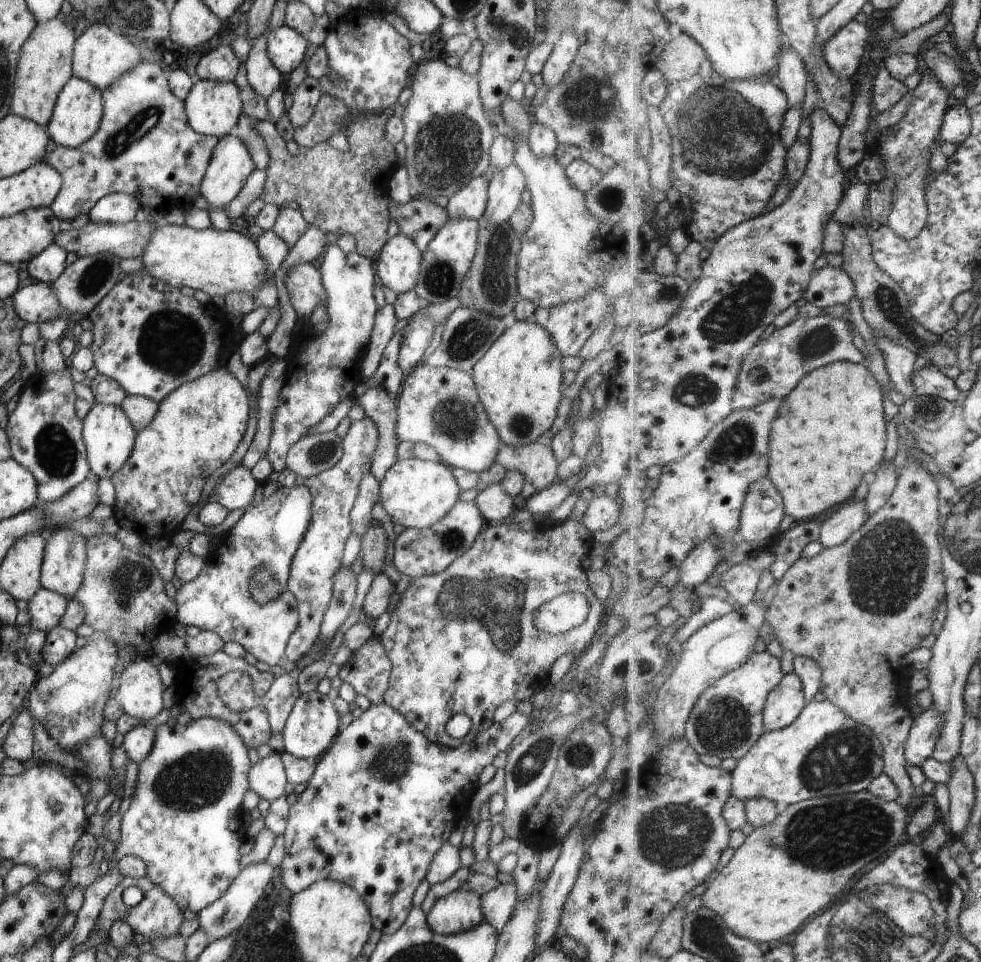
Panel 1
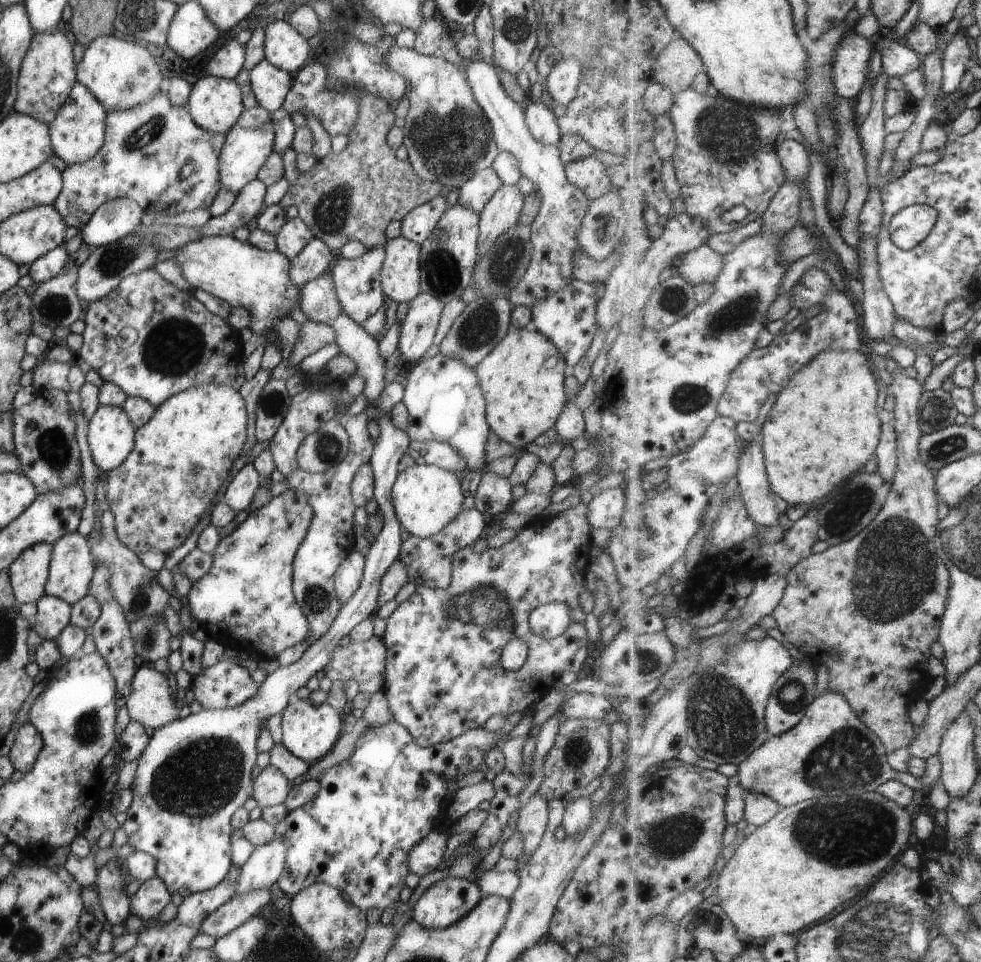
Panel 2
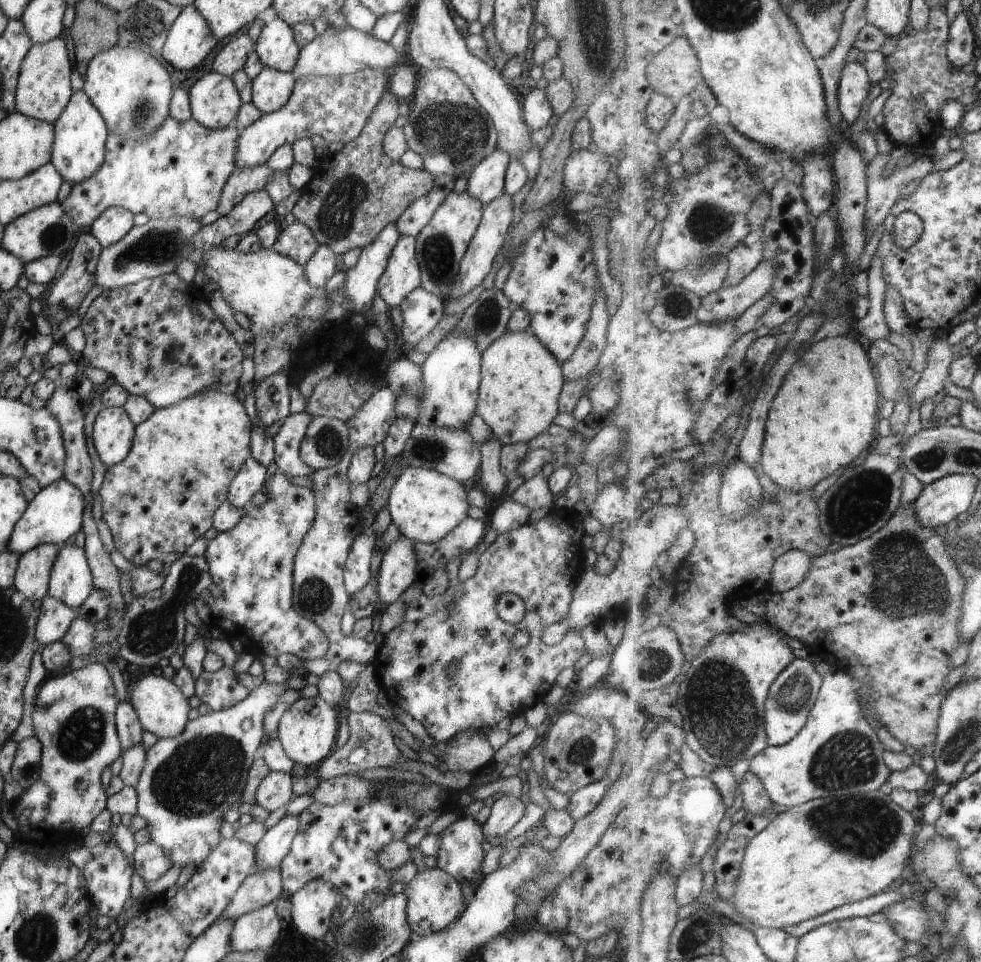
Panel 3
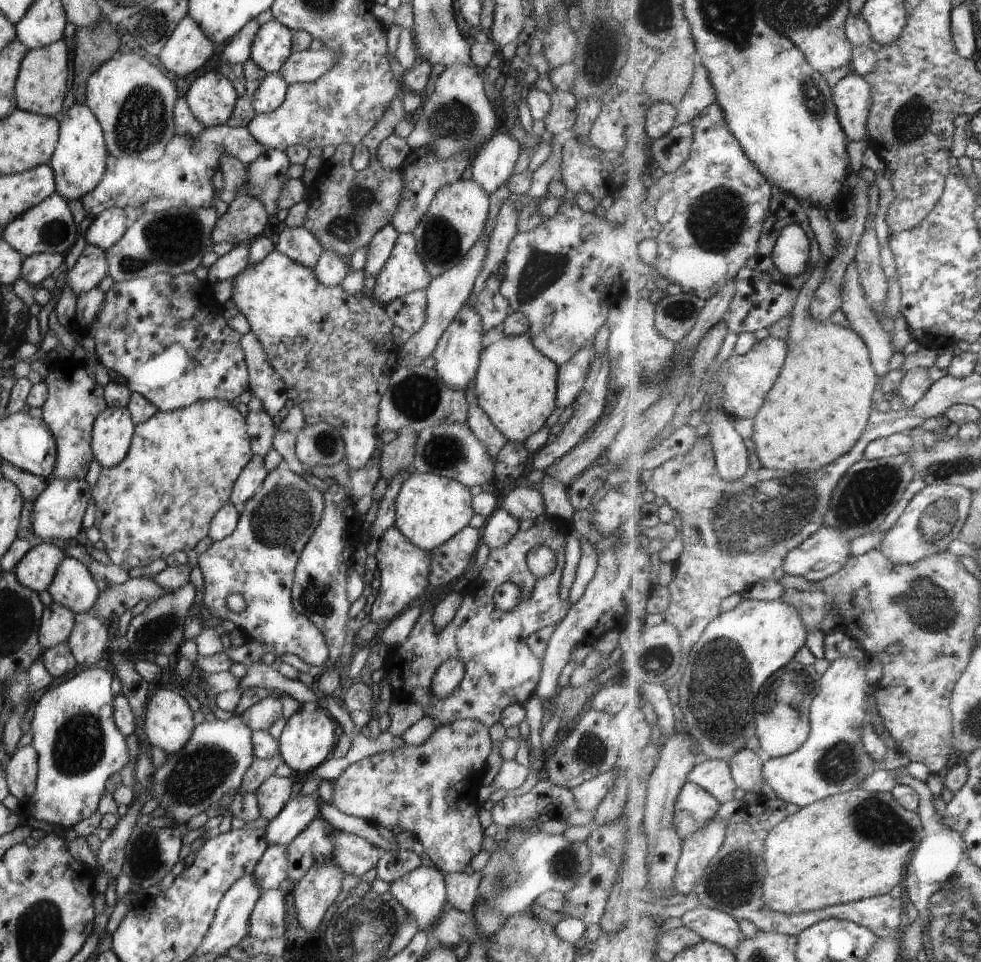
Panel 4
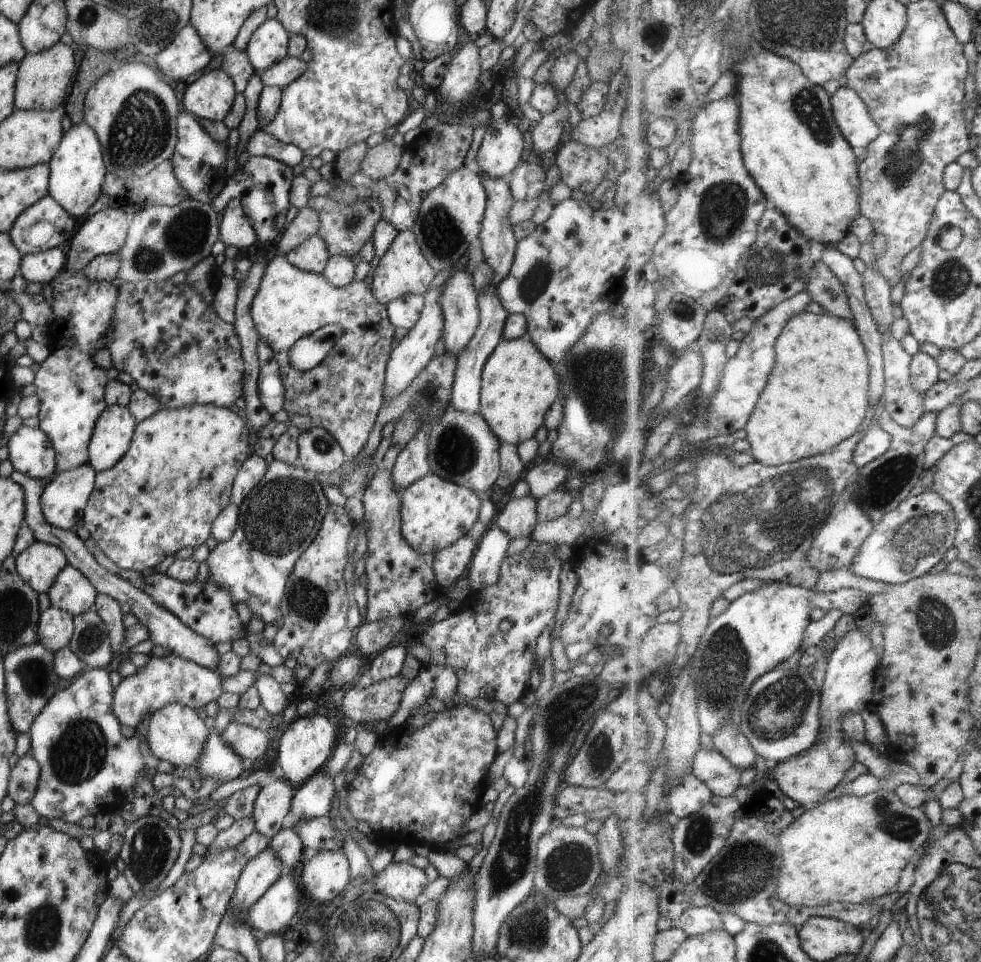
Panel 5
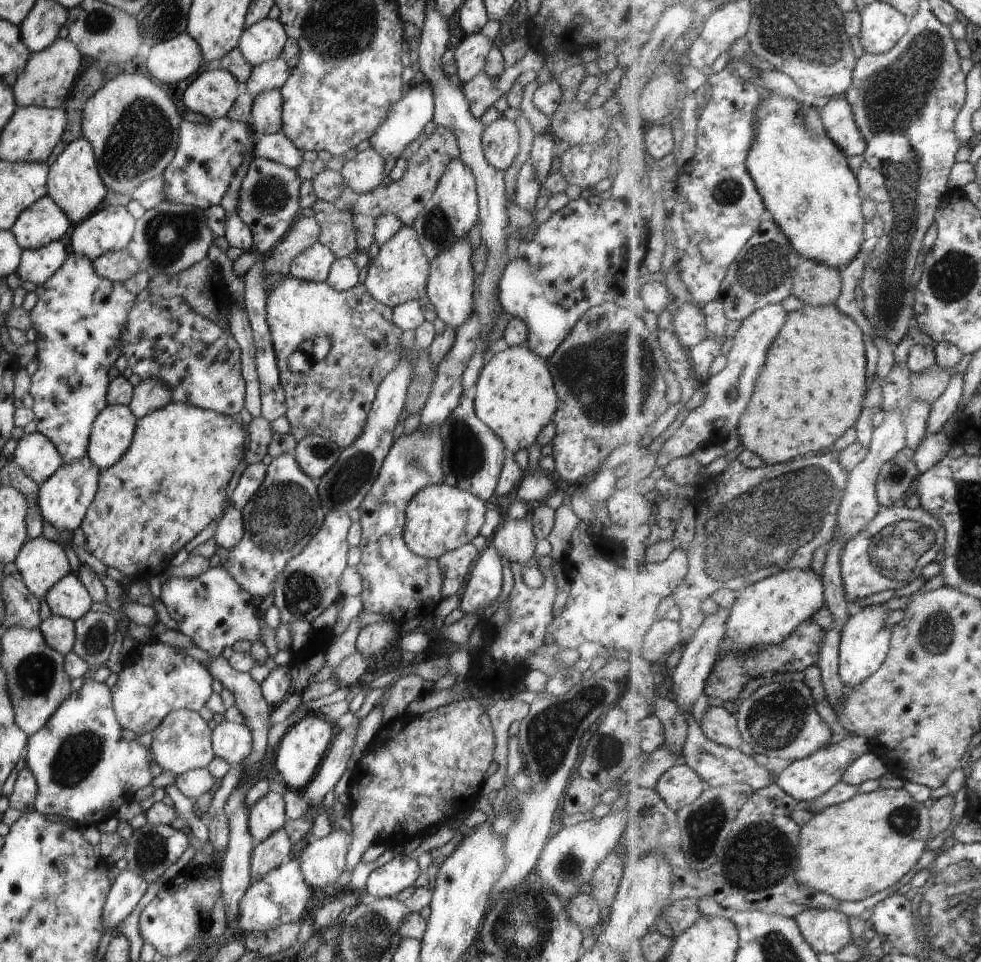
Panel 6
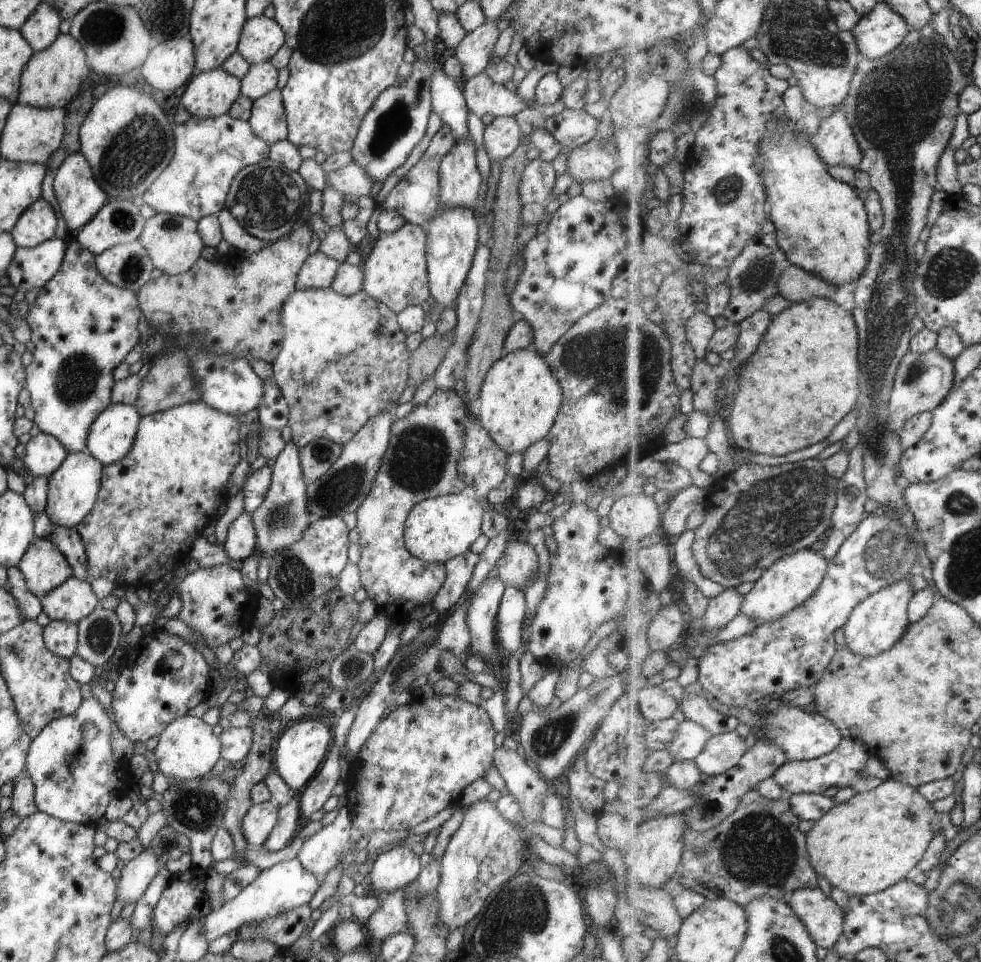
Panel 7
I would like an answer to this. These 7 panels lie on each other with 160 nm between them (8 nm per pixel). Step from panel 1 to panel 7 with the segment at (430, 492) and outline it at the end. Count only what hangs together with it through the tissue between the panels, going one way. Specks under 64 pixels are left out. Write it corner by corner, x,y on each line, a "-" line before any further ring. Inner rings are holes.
441,494
419,500
409,510
404,527
405,549
420,560
433,563
445,563
466,552
473,541
480,535
482,514
485,510
479,499
467,498
461,494

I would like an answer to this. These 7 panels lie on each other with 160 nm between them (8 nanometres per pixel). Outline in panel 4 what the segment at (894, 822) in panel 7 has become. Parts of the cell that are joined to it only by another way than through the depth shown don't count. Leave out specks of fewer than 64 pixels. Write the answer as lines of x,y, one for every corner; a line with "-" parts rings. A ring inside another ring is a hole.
851,790
834,795
801,808
775,828
765,838
765,864
767,876
763,880
763,902
779,914
807,914
831,906
850,904
882,895
903,882
903,870
909,854
923,840
923,824
917,812
906,810
890,793

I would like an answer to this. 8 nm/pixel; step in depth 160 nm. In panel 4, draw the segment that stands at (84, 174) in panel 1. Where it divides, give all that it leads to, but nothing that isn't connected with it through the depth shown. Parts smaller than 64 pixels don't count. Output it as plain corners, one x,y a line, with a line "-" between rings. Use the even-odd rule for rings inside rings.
226,125
204,127
197,138
179,136
175,133
165,144
163,154
152,162
115,158
107,154
105,171
99,184
83,194
79,201
83,211
90,218
95,218
97,214
110,207
133,208
139,215
143,212
158,212
179,206
189,206
193,210
214,208
215,191
210,182
215,172
220,170
221,154
227,154
239,163
249,165
261,152
264,152
263,146
251,138
245,127

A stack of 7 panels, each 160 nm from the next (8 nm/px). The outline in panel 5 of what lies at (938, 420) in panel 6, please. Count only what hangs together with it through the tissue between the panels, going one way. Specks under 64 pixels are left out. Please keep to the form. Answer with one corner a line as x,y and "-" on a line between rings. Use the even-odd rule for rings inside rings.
935,412
924,414
912,428
900,426
889,414
883,416
881,428
887,428
889,434
899,434
899,442
893,442
893,448
887,454
861,468
854,479
855,498
859,502
859,508
873,520
874,524
879,524
883,516
887,516
887,512
897,510
906,499
917,492
927,469
925,444
929,444
929,440
936,436
937,416

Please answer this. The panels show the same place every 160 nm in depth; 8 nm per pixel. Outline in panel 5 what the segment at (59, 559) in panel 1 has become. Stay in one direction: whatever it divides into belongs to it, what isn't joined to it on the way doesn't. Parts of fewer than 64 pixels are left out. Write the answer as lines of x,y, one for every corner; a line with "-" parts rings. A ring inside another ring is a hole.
66,565
46,593
50,606
59,608
72,617
93,609
96,591
87,578
70,565

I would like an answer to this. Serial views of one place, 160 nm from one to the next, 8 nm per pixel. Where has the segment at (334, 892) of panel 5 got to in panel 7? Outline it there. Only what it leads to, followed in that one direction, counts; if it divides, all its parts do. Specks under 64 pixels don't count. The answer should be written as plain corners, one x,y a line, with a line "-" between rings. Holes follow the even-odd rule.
346,806
339,808
335,820
319,828
301,844
296,860
303,870
311,872
319,882
323,876
339,864
348,848
351,820

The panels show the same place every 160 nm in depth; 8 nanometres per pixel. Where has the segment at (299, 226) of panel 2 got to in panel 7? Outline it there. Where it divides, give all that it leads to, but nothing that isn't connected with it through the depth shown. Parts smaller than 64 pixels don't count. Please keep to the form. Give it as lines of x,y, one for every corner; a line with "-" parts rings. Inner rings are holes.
320,251
309,254
297,272
294,288
296,290
330,288
337,266
339,263

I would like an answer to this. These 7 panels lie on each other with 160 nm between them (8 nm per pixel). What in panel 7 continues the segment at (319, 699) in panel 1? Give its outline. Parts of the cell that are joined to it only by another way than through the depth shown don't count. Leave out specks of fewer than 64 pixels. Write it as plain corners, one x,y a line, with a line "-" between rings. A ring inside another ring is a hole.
311,718
297,720
279,734
275,752
273,752
274,772
279,774
283,783
293,792
298,794
318,772
326,757
326,748
332,743
332,728
327,720

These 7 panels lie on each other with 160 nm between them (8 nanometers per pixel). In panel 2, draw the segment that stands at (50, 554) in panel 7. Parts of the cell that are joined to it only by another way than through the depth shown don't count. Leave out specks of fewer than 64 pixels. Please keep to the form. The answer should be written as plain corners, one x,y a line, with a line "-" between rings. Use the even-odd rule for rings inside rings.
37,543
27,547
7,568
14,604
37,602
44,594
44,584
48,577
52,544

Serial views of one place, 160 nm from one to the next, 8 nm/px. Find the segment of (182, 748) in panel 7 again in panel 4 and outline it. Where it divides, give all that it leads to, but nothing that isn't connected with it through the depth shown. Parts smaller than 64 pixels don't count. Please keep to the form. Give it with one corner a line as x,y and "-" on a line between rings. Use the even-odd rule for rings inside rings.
156,684
152,693
148,696
145,712
143,712
143,732
145,732
148,743
157,746
164,753
177,752
191,736
191,730
195,726
192,720
193,712
176,690

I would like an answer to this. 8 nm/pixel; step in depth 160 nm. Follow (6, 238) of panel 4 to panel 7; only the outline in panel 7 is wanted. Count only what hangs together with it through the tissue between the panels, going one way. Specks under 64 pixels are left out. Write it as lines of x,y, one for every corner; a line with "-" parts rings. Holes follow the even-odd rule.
40,197
19,216
10,234
16,248
33,248
54,237
56,226
55,210

